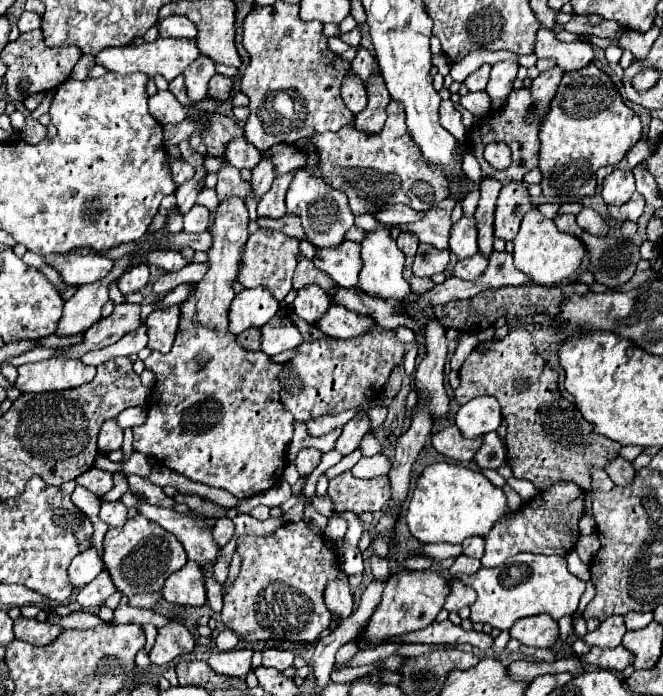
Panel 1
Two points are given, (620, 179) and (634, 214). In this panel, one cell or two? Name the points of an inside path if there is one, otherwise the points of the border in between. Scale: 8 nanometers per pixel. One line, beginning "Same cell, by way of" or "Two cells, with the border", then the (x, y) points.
Two cells, with the border (607, 204), (618, 206), (624, 205), (633, 196), (633, 193), (636, 192)

